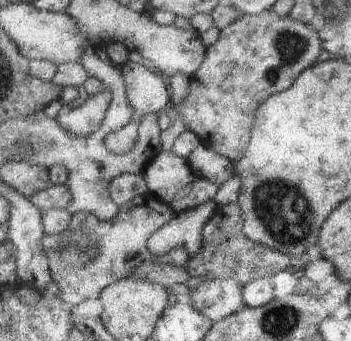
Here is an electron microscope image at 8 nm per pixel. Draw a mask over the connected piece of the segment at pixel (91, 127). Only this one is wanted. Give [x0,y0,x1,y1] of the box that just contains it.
[56,89,111,136]

